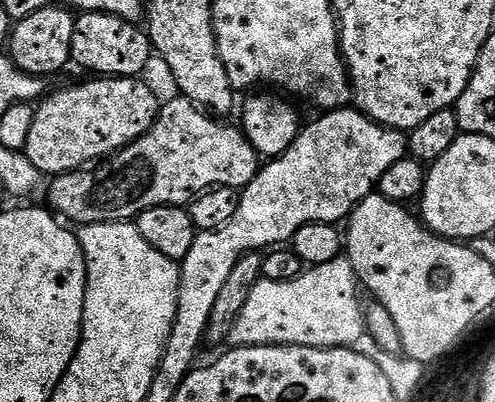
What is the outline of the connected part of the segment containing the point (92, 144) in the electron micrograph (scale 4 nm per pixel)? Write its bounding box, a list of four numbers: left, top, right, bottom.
[23,77,162,176]

